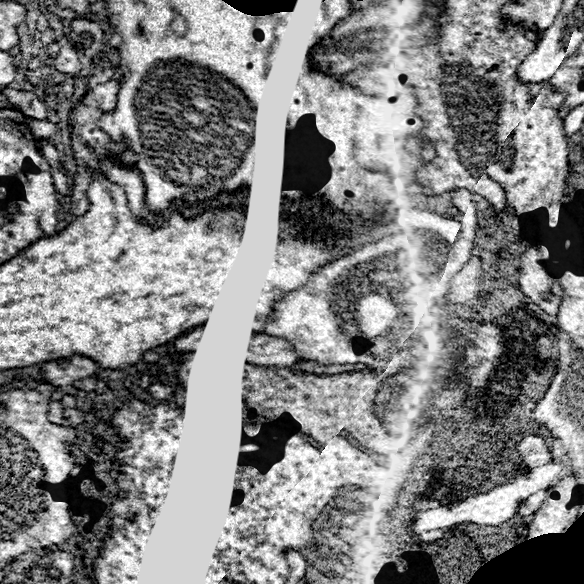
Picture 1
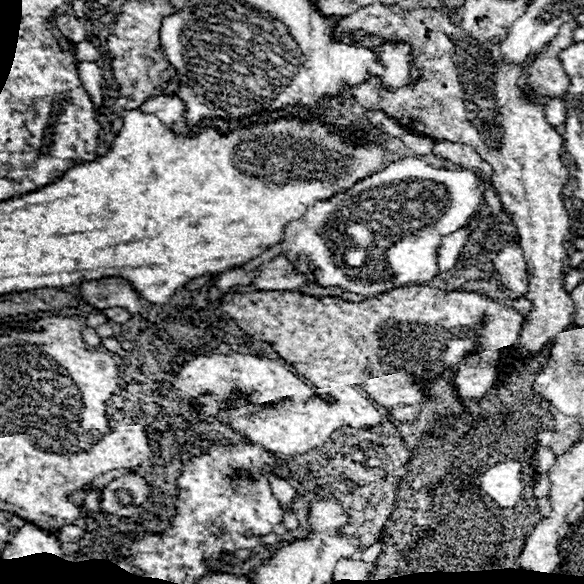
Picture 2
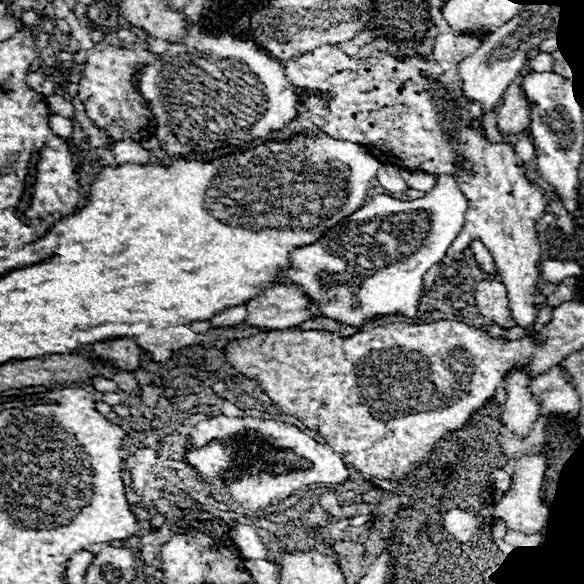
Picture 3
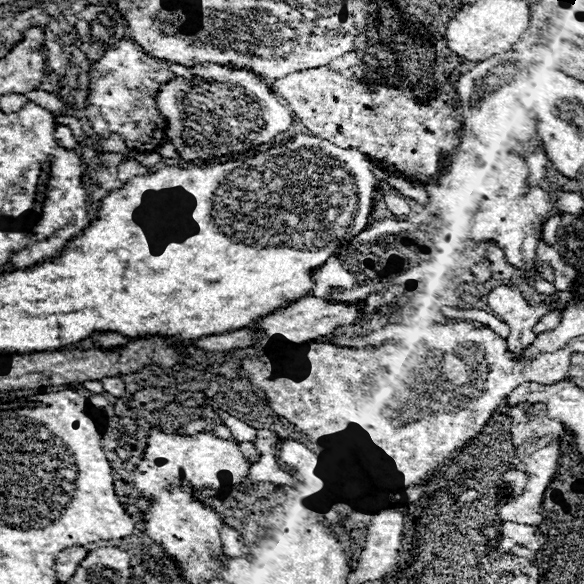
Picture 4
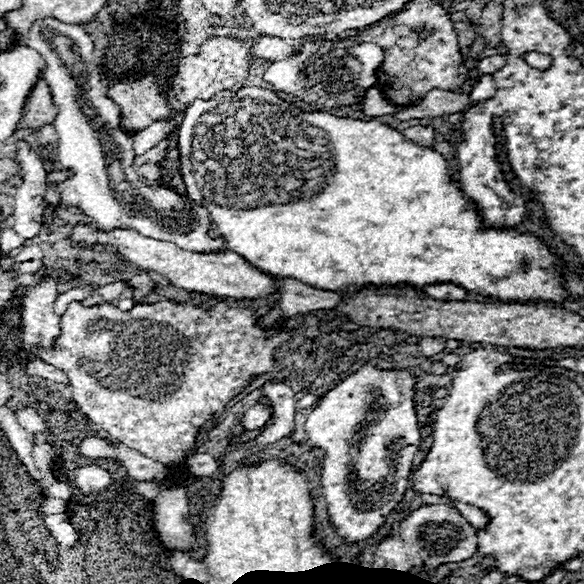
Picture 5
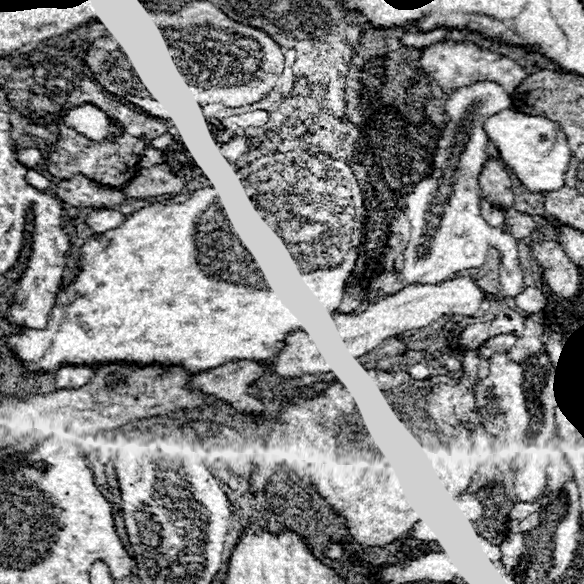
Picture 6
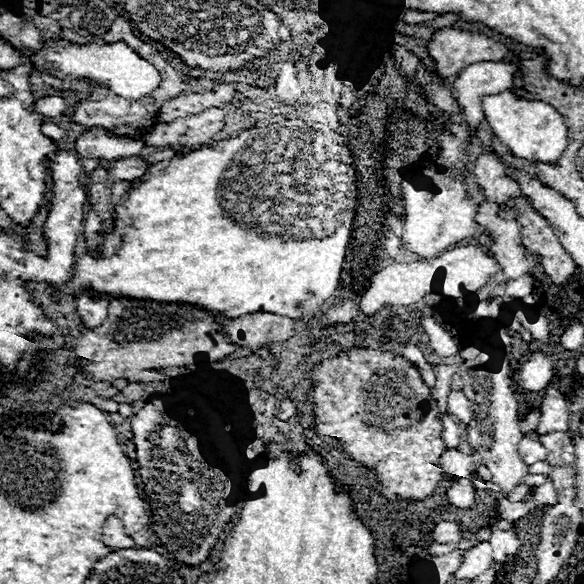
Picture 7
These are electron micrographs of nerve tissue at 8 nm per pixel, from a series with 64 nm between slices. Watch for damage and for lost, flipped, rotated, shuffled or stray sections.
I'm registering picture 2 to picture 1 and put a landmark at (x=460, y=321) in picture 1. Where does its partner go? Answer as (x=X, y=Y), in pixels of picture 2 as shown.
(x=430, y=293)

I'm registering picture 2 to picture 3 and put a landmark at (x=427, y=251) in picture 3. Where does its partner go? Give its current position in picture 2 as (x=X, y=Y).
(x=448, y=219)

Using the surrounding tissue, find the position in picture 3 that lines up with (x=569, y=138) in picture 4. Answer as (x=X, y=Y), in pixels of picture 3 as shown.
(x=554, y=139)

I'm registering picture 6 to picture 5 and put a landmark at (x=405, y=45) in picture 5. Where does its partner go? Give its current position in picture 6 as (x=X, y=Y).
(x=108, y=133)

